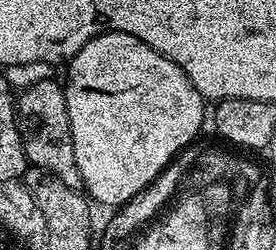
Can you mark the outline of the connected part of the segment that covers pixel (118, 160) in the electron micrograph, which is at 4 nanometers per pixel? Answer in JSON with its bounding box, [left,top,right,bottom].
[63,31,207,205]

